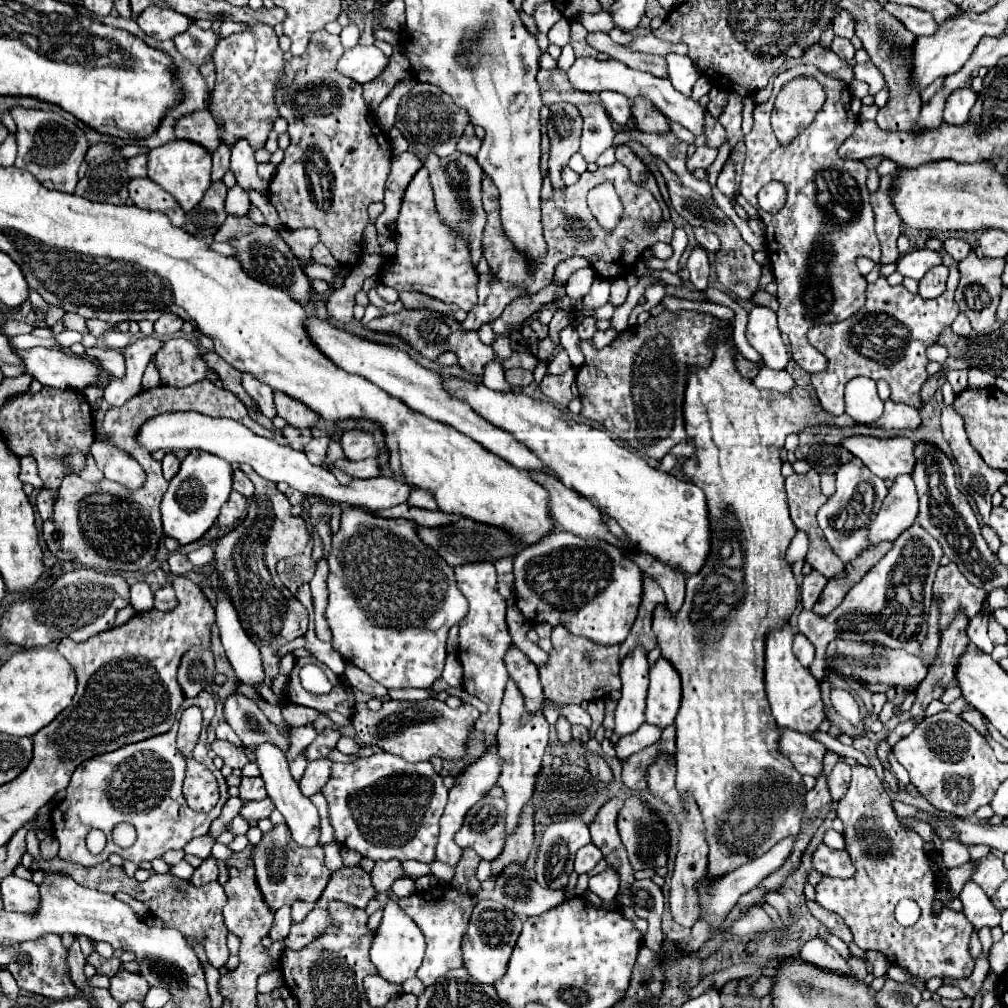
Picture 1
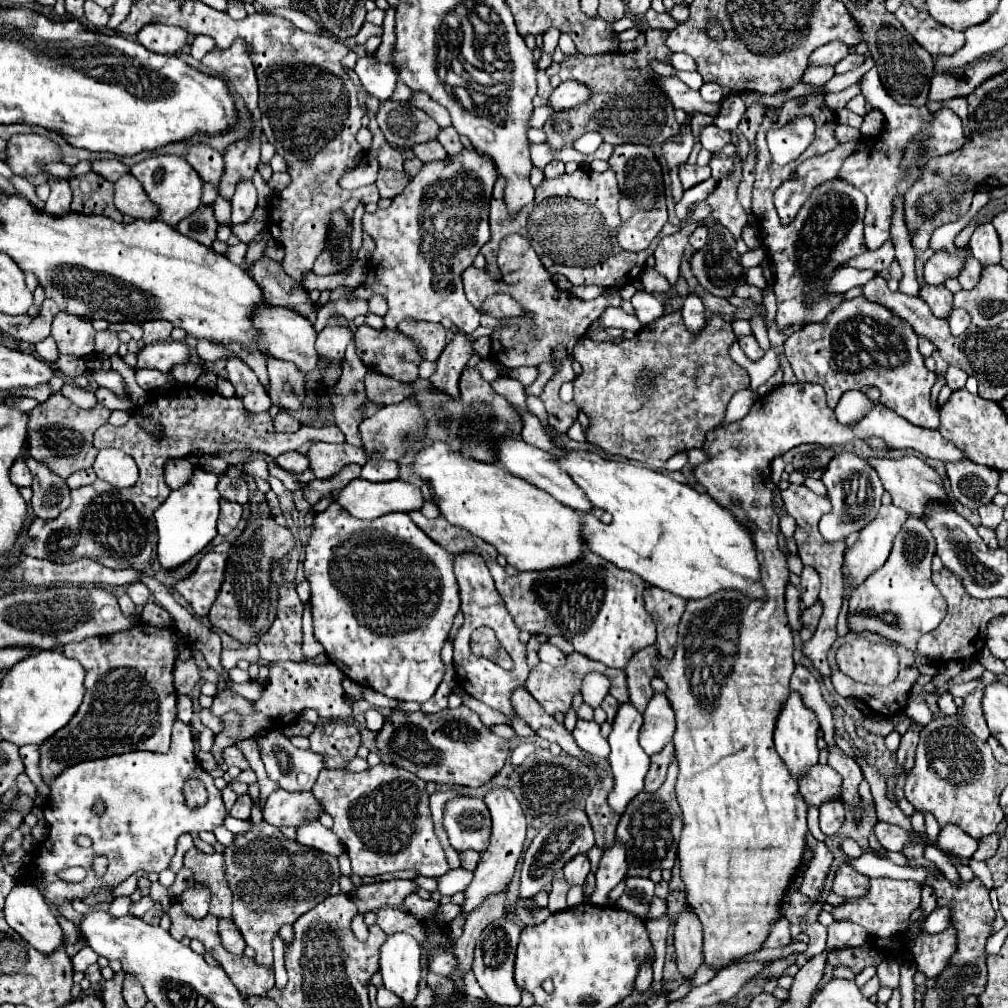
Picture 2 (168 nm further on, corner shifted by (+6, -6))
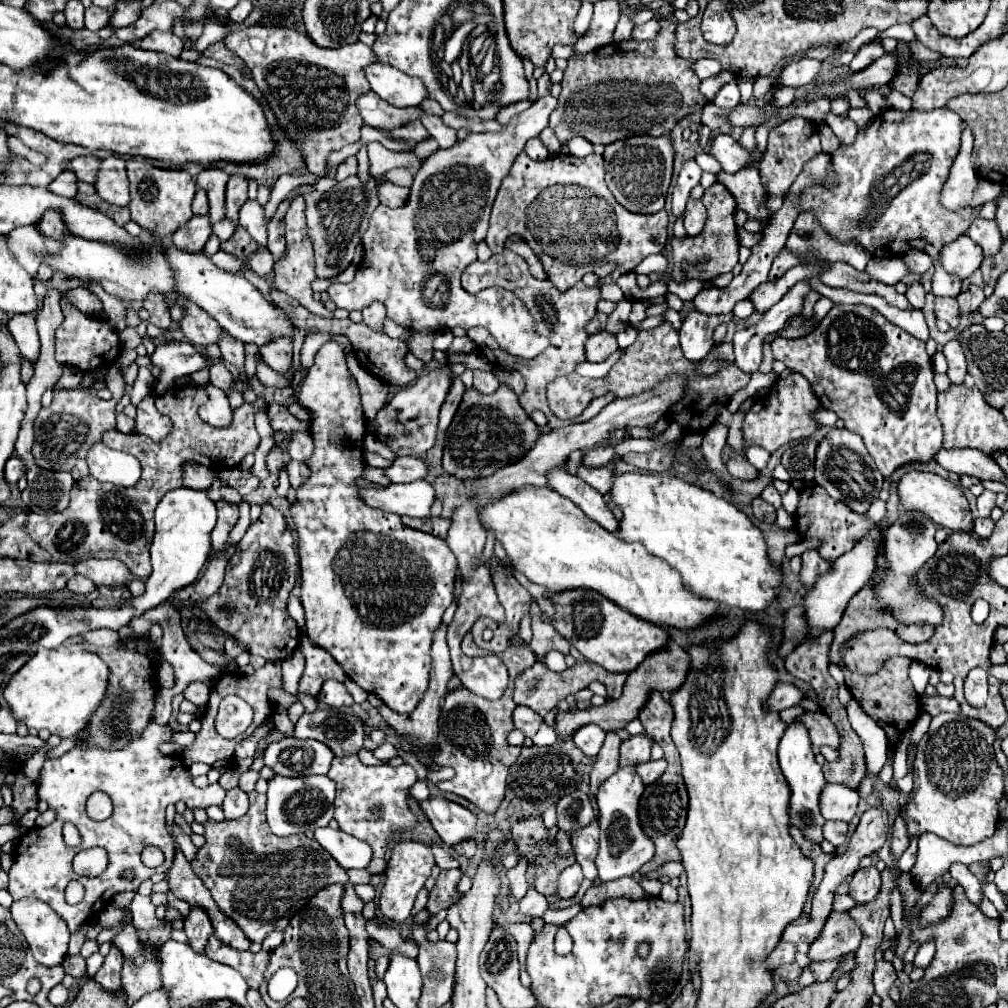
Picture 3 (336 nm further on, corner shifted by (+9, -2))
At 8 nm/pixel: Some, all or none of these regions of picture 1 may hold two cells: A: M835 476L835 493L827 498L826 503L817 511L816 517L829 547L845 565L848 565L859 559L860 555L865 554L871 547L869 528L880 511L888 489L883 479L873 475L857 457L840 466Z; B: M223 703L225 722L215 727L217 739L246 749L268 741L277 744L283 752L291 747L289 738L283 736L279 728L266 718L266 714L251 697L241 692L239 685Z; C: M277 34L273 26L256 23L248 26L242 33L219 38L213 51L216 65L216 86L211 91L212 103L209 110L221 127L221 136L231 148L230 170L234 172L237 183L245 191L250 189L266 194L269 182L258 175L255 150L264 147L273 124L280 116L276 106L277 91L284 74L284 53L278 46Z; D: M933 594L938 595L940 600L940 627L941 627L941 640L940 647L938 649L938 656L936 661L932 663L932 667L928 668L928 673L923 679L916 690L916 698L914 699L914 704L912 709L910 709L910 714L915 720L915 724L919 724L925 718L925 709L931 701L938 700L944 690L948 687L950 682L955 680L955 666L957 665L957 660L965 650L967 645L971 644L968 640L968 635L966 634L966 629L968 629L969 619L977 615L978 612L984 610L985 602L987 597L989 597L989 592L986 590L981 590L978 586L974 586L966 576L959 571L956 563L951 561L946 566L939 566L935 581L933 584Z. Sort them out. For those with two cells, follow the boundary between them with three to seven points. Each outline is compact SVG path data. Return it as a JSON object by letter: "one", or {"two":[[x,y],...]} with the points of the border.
{"A":"one","B":{"two":[[225,721],[234,733],[243,745]]},"C":{"two":[[231,148],[231,145],[238,138],[243,137],[254,150]]},"D":{"two":[[969,618],[960,610],[941,630]]}}

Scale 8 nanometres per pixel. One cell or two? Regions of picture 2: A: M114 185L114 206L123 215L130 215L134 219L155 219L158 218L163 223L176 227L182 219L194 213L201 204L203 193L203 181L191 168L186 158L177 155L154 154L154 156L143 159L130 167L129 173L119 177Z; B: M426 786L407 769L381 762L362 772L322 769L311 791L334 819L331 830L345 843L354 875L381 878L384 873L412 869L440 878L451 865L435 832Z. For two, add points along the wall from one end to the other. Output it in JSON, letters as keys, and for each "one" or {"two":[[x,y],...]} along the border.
{"A":{"two":[[129,173],[141,185],[146,198],[157,209],[157,217]]},"B":"one"}

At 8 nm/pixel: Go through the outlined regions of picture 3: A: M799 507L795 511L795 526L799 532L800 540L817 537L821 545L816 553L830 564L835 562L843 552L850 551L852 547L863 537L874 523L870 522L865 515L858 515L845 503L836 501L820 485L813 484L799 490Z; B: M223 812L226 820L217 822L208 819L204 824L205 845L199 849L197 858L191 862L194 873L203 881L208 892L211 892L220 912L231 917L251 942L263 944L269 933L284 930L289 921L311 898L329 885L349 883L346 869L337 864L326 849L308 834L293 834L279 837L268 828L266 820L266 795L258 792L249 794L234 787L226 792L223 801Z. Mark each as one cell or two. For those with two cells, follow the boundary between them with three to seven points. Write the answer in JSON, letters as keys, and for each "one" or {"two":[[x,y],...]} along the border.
{"A":"one","B":{"two":[[248,794],[249,806],[246,812],[239,818],[226,820]]}}

